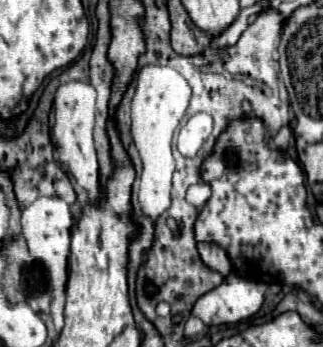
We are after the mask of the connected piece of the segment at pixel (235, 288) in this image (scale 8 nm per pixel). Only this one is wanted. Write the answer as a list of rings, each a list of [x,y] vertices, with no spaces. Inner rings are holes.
[[[229,273],[213,293],[205,293],[205,297],[197,301],[191,315],[199,317],[205,325],[237,323],[261,309],[267,289],[265,283],[245,281],[237,277],[237,273]]]

